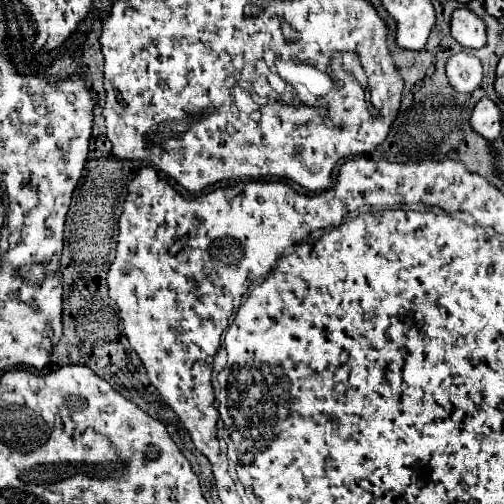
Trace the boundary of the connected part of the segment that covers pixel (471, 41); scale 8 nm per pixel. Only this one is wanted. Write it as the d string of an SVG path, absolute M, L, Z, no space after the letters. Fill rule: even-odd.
M459 7L453 13L451 35L469 49L481 49L487 43L487 27L483 19L469 7Z

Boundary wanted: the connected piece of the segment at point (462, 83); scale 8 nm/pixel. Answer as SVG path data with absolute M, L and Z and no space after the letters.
M457 53L447 61L447 77L455 91L471 93L481 85L483 65L471 53Z

